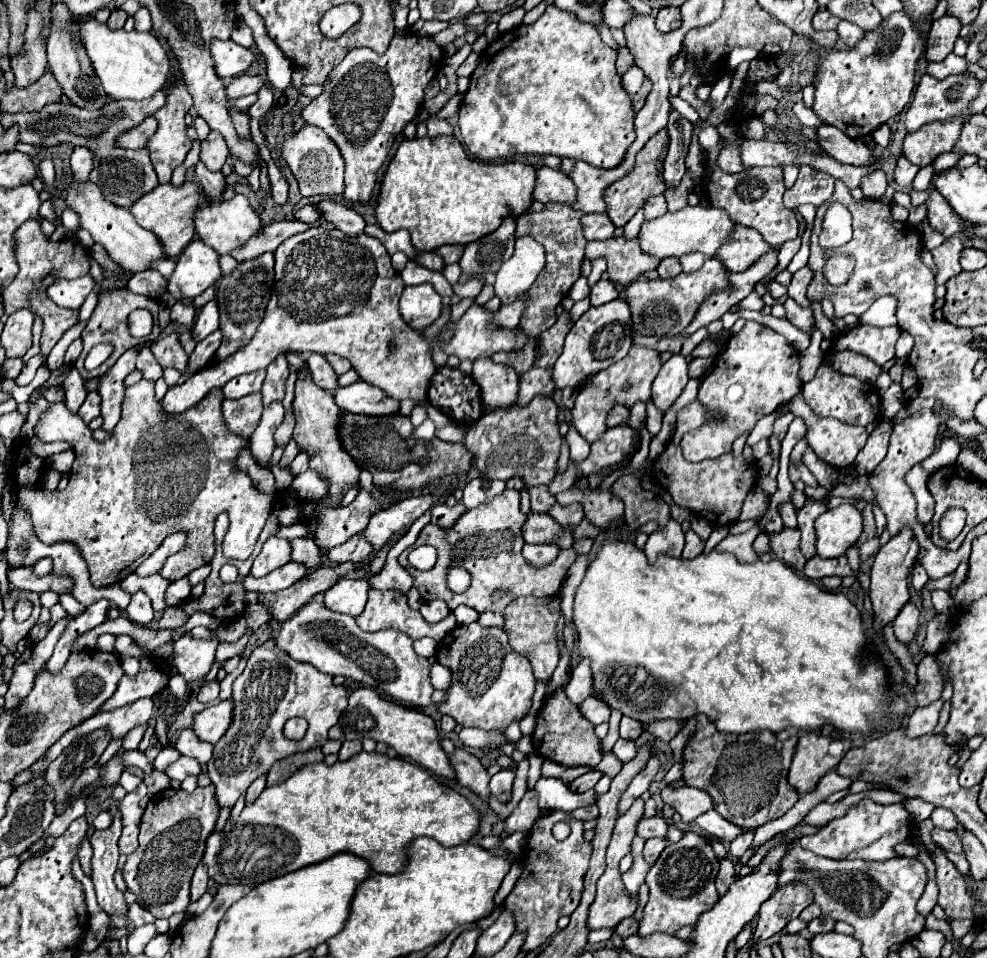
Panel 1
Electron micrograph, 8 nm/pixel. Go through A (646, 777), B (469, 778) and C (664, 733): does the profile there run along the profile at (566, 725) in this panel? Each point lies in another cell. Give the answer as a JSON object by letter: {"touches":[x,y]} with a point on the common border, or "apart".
{"A":"apart","B":"apart","C":"apart"}

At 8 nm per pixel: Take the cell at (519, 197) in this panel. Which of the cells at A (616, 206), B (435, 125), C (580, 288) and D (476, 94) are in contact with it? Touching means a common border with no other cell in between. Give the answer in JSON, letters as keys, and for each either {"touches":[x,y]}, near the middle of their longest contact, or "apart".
{"A":"apart","B":{"touches":[438,135]},"C":"apart","D":{"touches":[476,158]}}

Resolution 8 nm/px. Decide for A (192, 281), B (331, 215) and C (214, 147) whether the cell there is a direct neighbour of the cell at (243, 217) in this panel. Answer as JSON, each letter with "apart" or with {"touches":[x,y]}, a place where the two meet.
{"A":{"touches":[209,246]},"B":"apart","C":"apart"}

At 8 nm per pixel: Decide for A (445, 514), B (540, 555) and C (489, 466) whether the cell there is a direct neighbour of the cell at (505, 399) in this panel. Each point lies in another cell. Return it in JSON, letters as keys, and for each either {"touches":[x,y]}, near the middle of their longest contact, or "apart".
{"A":"apart","B":"apart","C":{"touches":[505,408]}}

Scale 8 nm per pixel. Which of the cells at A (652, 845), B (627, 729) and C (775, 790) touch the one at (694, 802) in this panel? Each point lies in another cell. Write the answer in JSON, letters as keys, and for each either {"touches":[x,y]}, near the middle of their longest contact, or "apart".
{"A":"apart","B":"apart","C":{"touches":[703,791]}}

